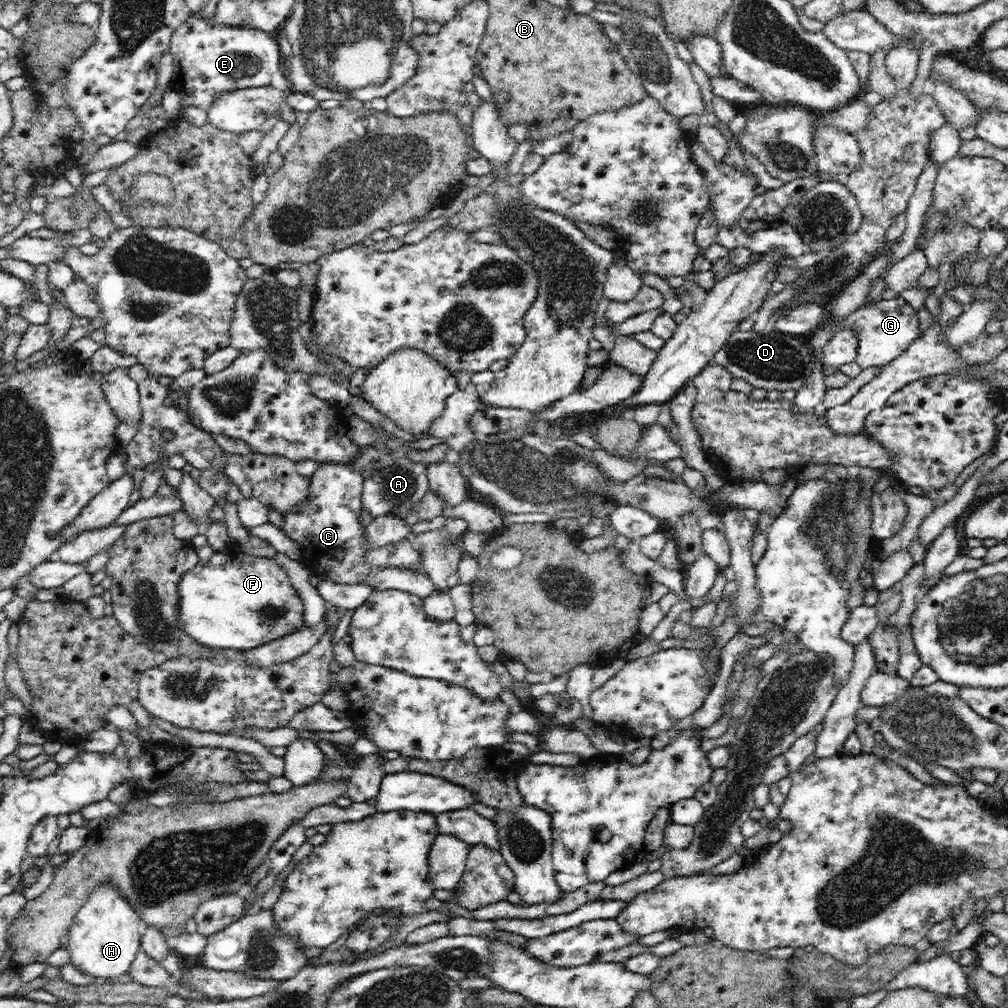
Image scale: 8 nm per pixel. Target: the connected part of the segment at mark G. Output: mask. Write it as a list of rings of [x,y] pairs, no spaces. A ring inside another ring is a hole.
[[[901,297],[884,300],[878,308],[872,308],[872,310],[862,307],[854,314],[850,314],[840,327],[846,324],[854,324],[854,327],[861,329],[861,339],[855,360],[862,369],[870,366],[884,366],[892,362],[921,333],[920,318],[916,308]]]

